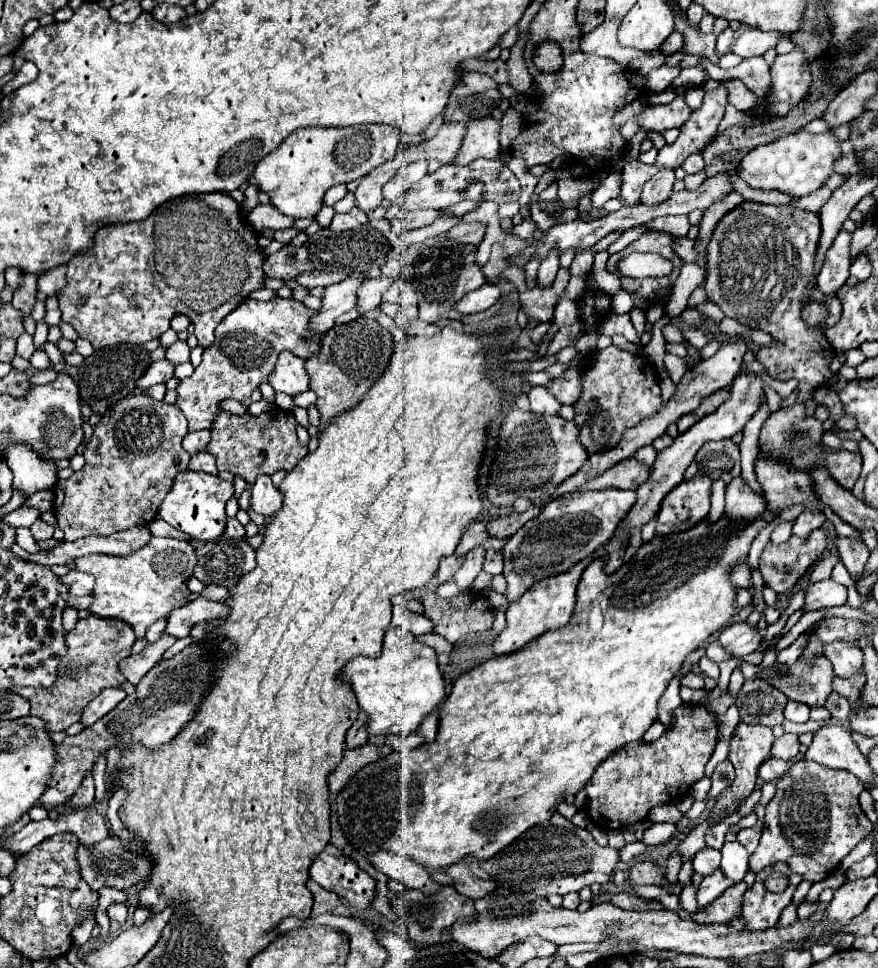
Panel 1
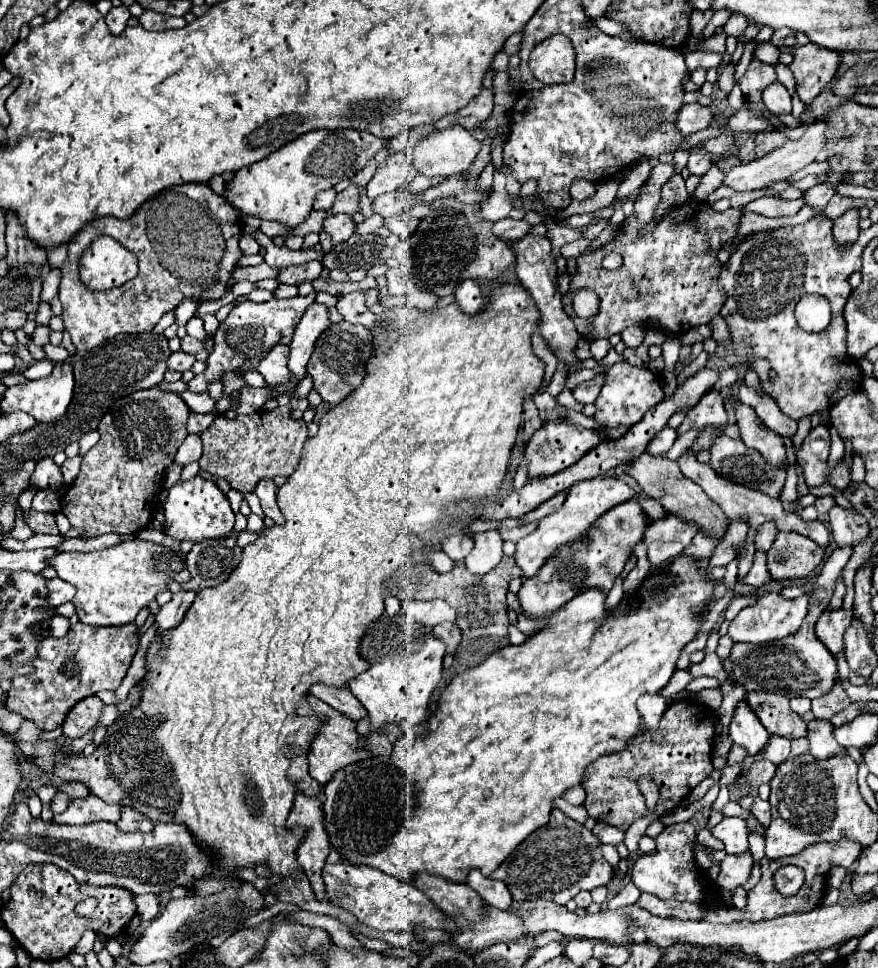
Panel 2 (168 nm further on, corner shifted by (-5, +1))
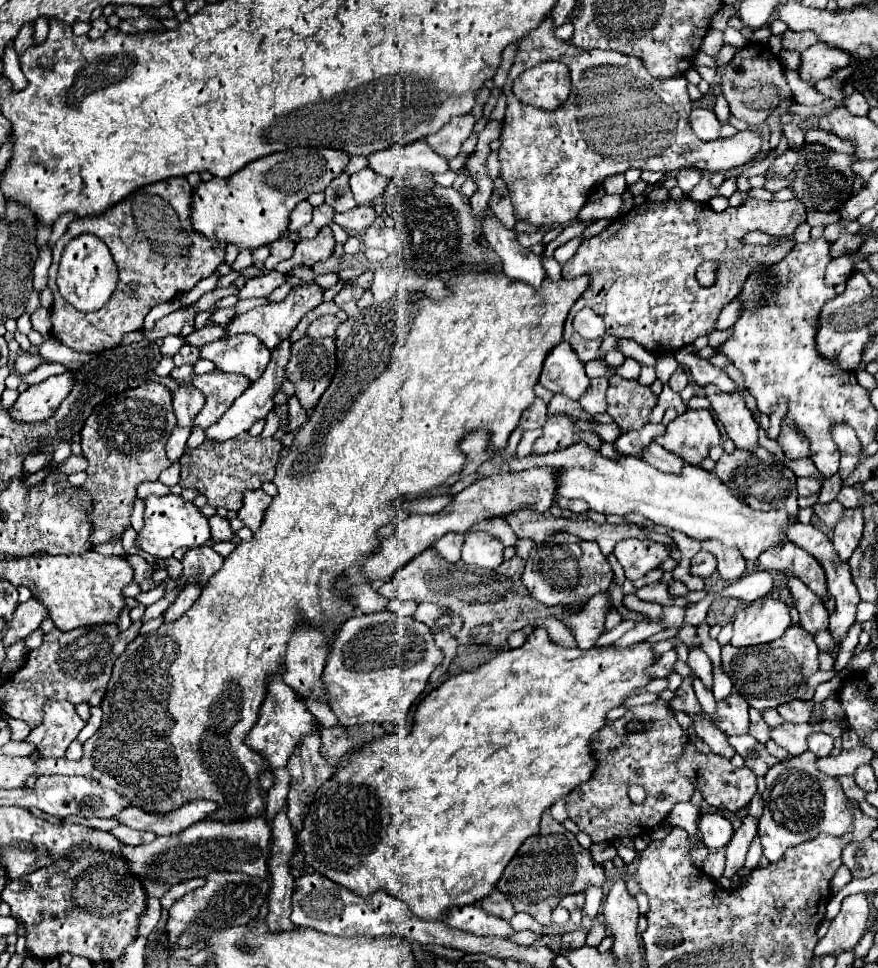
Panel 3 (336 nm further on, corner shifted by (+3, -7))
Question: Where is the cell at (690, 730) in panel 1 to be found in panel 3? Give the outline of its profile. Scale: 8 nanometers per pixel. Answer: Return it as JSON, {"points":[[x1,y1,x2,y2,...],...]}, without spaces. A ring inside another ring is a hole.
{"points":[[663,700,629,708,623,718,605,724,601,730,597,730,597,734,593,734,589,744,597,762,595,772,585,784,577,786,565,798,569,818,595,844,613,842,619,838,635,838,643,830,663,822,671,808,679,802,689,802,695,790,693,784,679,776,675,768,675,760,681,754,681,736,683,730],[631,718,651,722,651,726,641,734,627,736,625,722],[631,784,645,788,645,804,635,804,629,800,627,788]]}

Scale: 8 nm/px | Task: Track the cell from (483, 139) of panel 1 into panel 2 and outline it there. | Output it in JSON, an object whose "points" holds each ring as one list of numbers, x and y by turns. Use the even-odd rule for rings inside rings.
{"points":[[453,126,443,132,433,130,429,138,421,140,419,146,415,146,415,150,411,150,411,162,425,176,449,176,449,174,465,172,477,158,479,148,481,148,481,142,475,140,475,136,463,126]]}

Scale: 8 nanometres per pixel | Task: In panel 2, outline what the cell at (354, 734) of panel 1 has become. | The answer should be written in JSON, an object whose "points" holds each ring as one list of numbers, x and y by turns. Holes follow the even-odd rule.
{"points":[[315,684,313,694,317,694,319,700,327,702,331,708,335,708,343,716,351,718,353,722,367,718,367,710,361,706,361,702,347,688,331,688,325,684]]}

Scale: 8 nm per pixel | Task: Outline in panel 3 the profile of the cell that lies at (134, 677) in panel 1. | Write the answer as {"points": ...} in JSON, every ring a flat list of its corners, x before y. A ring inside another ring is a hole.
{"points":[[185,586,185,588,179,592,175,604,169,606,169,610,163,612,165,622,173,622,173,620,181,618,181,616,193,606,193,602,195,602,199,596,201,596,201,588,199,588,199,586]]}

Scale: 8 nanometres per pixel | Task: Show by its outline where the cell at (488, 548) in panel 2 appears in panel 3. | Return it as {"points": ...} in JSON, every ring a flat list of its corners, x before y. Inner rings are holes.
{"points":[[473,532,473,534,467,534,465,538,461,558,467,564,495,570,503,562,503,550,505,546,499,542,499,538,487,532]]}

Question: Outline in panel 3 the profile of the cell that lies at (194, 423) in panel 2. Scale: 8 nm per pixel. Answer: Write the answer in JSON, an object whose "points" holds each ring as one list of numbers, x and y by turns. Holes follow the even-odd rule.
{"points":[[179,384,173,392,173,412,179,426,193,426,195,414,203,408,203,394,191,384]]}

